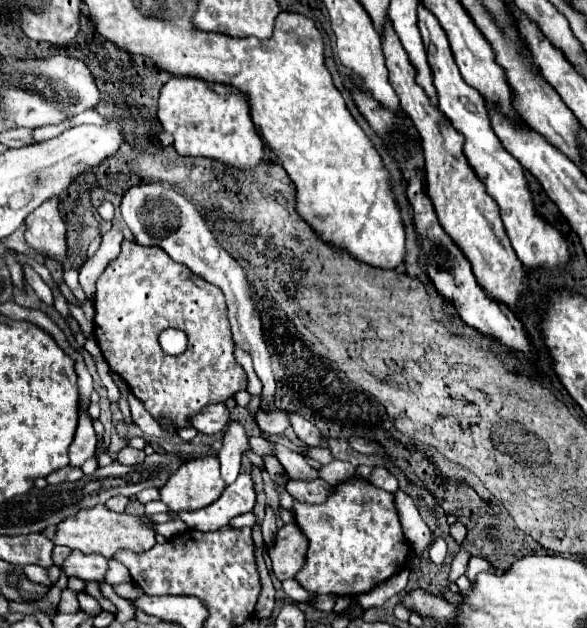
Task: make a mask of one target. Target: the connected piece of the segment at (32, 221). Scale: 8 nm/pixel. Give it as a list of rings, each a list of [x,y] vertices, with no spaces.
[[[46,200],[26,218],[26,242],[56,262],[66,260],[66,224],[60,216],[58,200]]]

